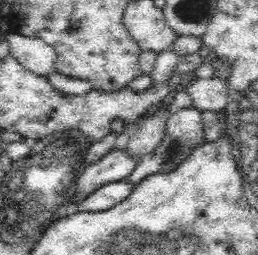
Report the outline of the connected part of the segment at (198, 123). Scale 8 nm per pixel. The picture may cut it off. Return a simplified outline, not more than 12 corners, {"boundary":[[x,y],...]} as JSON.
{"boundary":[[173,109],[165,136],[127,177],[168,173],[204,143],[202,111]]}

